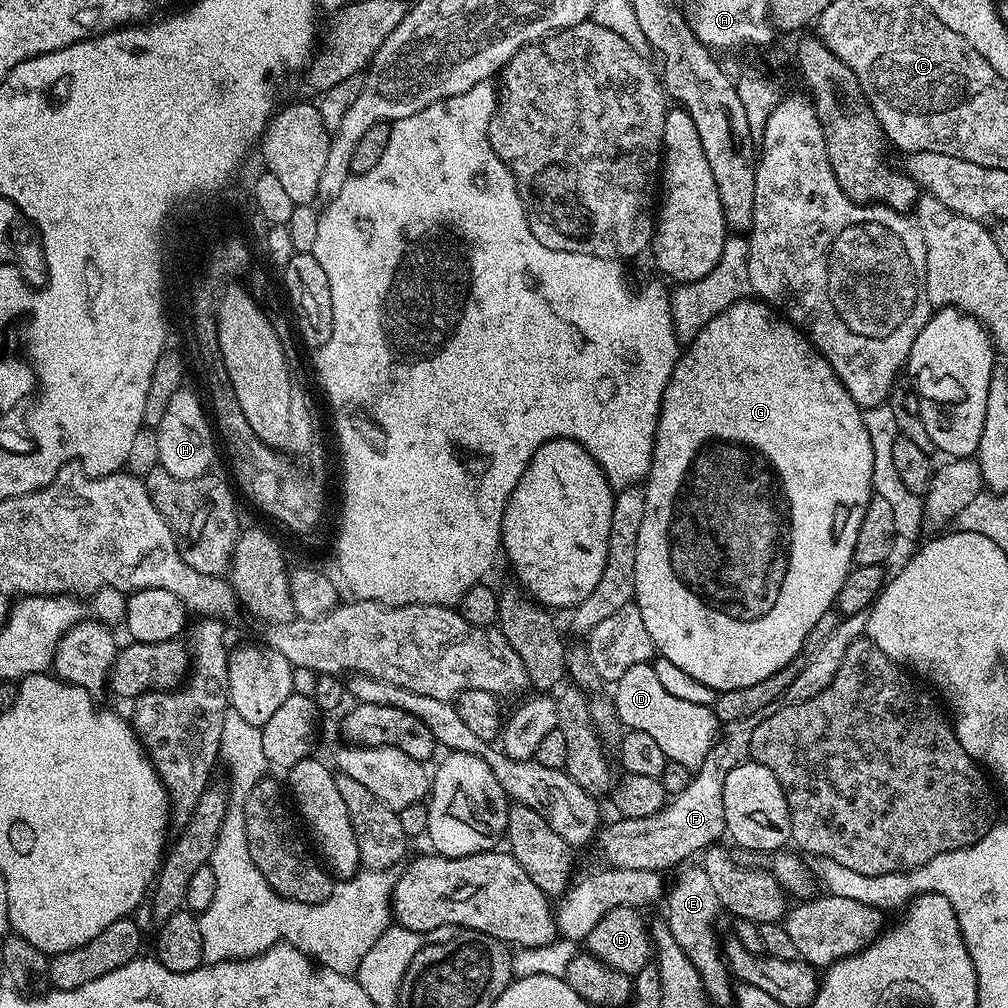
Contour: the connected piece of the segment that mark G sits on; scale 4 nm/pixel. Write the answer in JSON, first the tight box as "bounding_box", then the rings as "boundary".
{"bounding_box":[634,298,874,694],"boundary":[[[756,298],[739,300],[737,304],[732,304],[726,310],[722,310],[722,314],[710,318],[710,322],[706,322],[706,326],[702,326],[702,330],[695,336],[692,343],[681,351],[680,361],[674,366],[672,377],[660,403],[660,421],[656,427],[652,465],[642,488],[645,496],[645,518],[642,519],[641,529],[638,530],[637,554],[634,557],[634,603],[641,611],[643,625],[646,626],[647,633],[650,634],[650,641],[653,642],[655,651],[670,662],[674,662],[674,666],[686,670],[686,674],[690,674],[690,678],[698,678],[698,682],[710,686],[717,694],[726,690],[738,690],[746,686],[754,686],[758,682],[770,678],[770,674],[787,669],[787,664],[799,654],[800,647],[805,647],[814,622],[818,622],[818,618],[822,618],[822,614],[829,612],[835,605],[838,590],[842,590],[842,582],[854,567],[852,563],[854,541],[858,539],[858,526],[862,526],[862,514],[866,510],[868,501],[874,495],[872,491],[873,474],[874,450],[870,446],[870,434],[866,434],[863,411],[860,405],[854,402],[854,398],[850,398],[850,394],[842,386],[842,382],[834,374],[834,370],[828,365],[826,358],[812,345],[812,341],[808,339],[805,333],[801,332],[795,324],[788,323],[783,315],[777,314],[767,304]]]}

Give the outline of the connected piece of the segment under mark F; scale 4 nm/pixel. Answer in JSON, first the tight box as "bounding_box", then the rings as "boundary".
{"bounding_box":[598,704,777,870],"boundary":[[[771,704],[758,714],[750,714],[750,718],[742,718],[738,722],[727,725],[722,735],[713,744],[712,748],[702,758],[702,766],[698,766],[692,772],[692,780],[682,790],[682,794],[671,797],[665,803],[664,808],[658,814],[652,814],[650,818],[617,819],[617,824],[601,827],[598,833],[598,845],[600,852],[608,859],[607,863],[614,868],[626,870],[664,868],[675,869],[683,865],[692,855],[703,853],[705,848],[713,847],[716,840],[726,832],[726,810],[722,806],[722,790],[726,786],[726,774],[734,770],[734,766],[745,763],[749,759],[748,747],[750,746],[750,734],[770,714],[776,712],[777,705]]]}

